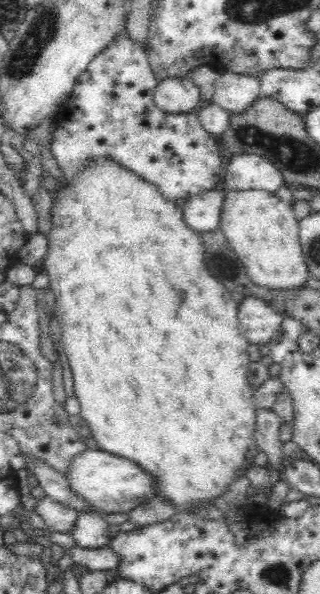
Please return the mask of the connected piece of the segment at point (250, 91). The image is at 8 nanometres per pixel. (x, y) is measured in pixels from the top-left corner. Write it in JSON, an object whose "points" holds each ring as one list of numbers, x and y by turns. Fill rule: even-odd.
{"points":[[220,72,215,81,211,102,217,103,229,113,238,113,259,97,258,77,251,74]]}

